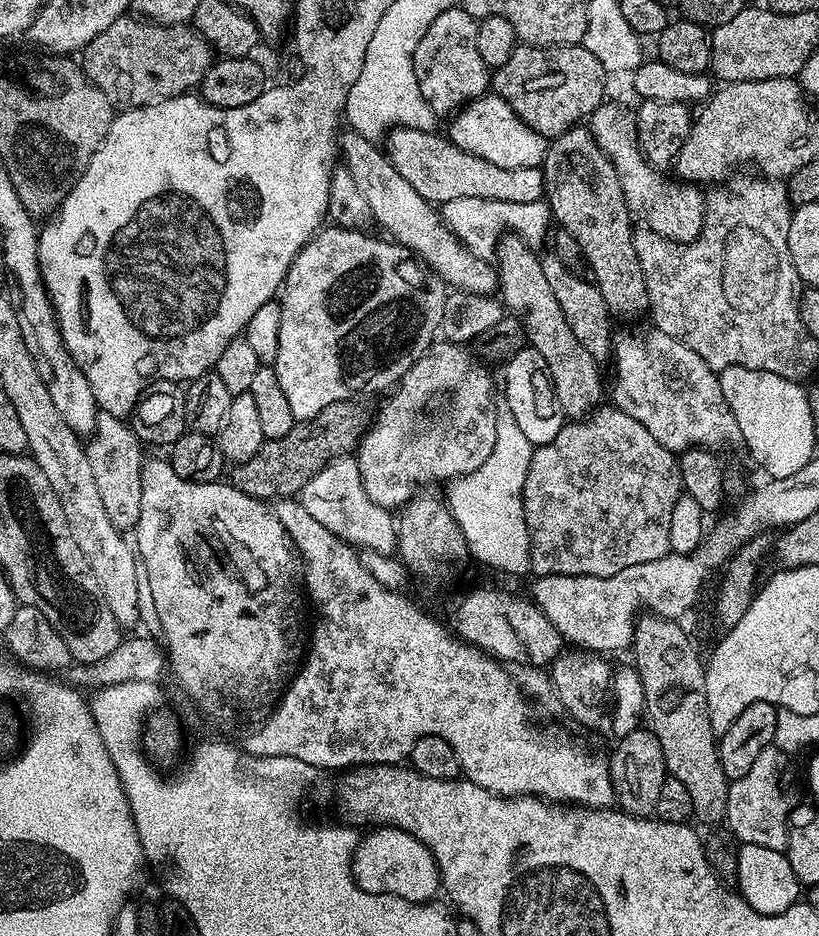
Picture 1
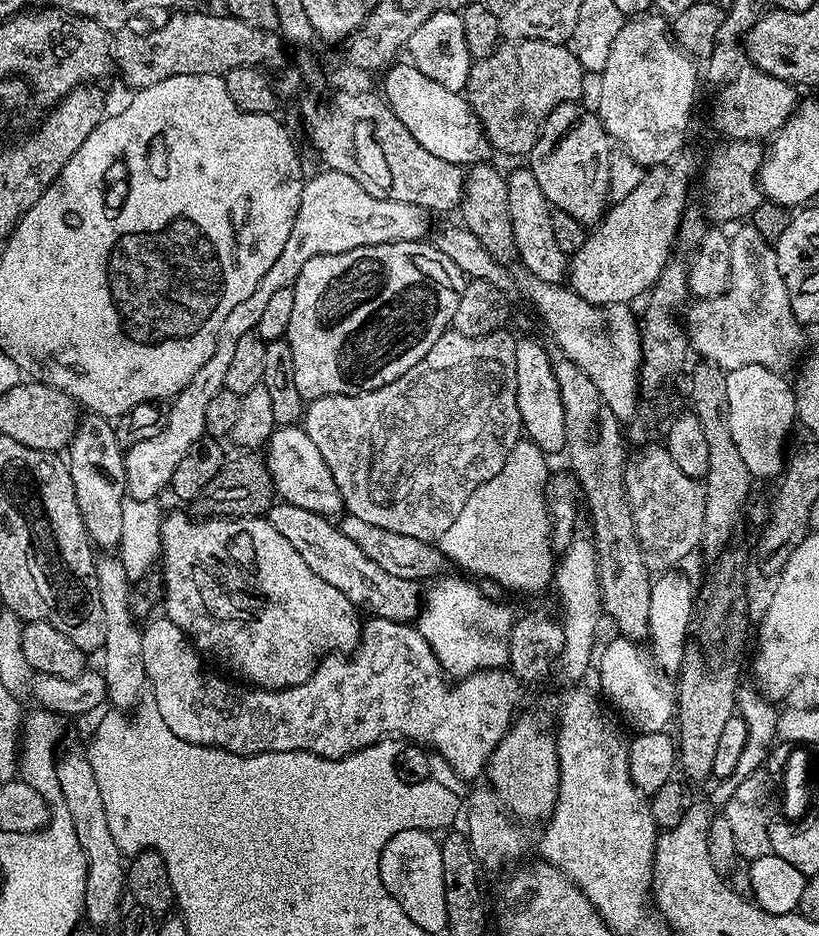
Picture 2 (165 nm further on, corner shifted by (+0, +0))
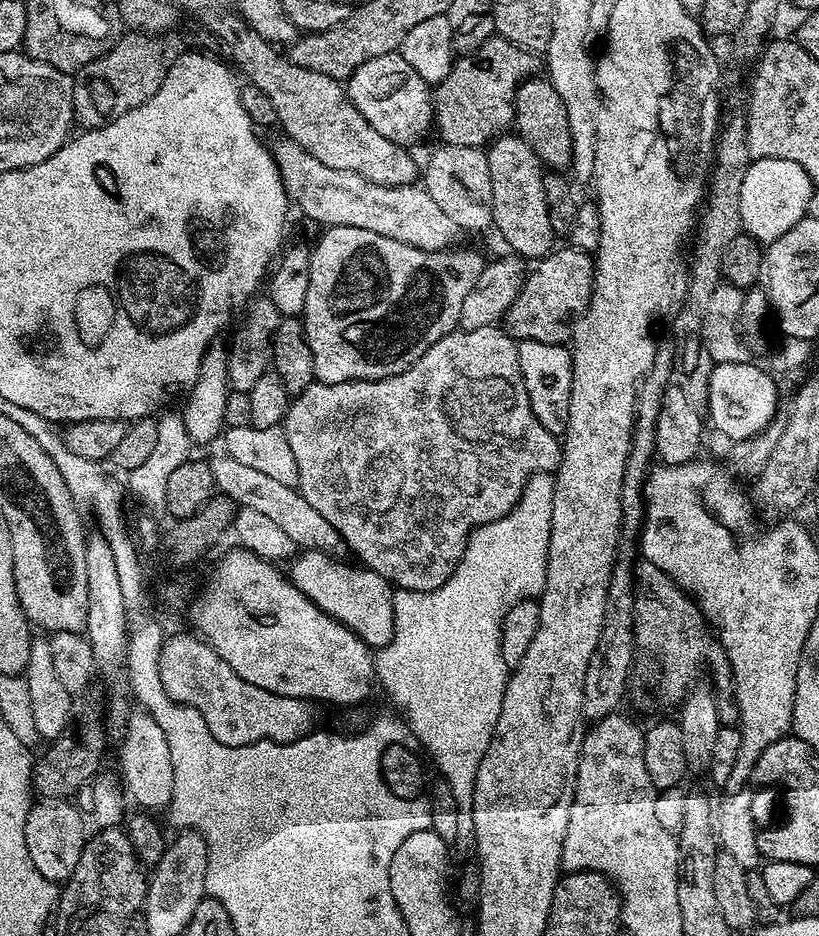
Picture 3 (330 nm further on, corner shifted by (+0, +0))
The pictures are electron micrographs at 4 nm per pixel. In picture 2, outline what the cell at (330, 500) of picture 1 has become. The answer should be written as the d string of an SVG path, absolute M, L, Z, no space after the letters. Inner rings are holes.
M277 427L272 437L268 439L267 452L268 473L272 476L277 497L283 503L302 506L302 510L310 510L314 514L329 518L335 517L335 512L345 511L344 499L334 482L334 474L330 474L330 466L326 466L326 458L322 458L318 446L310 442L310 434L306 434L303 427Z

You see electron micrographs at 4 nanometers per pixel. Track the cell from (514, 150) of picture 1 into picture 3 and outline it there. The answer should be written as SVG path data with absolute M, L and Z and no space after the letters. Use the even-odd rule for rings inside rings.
M399 51L382 54L382 58L370 58L370 62L362 62L358 70L346 81L346 91L354 102L358 114L382 134L382 138L390 138L390 142L413 146L434 128L432 115L432 97L430 85L402 58Z

